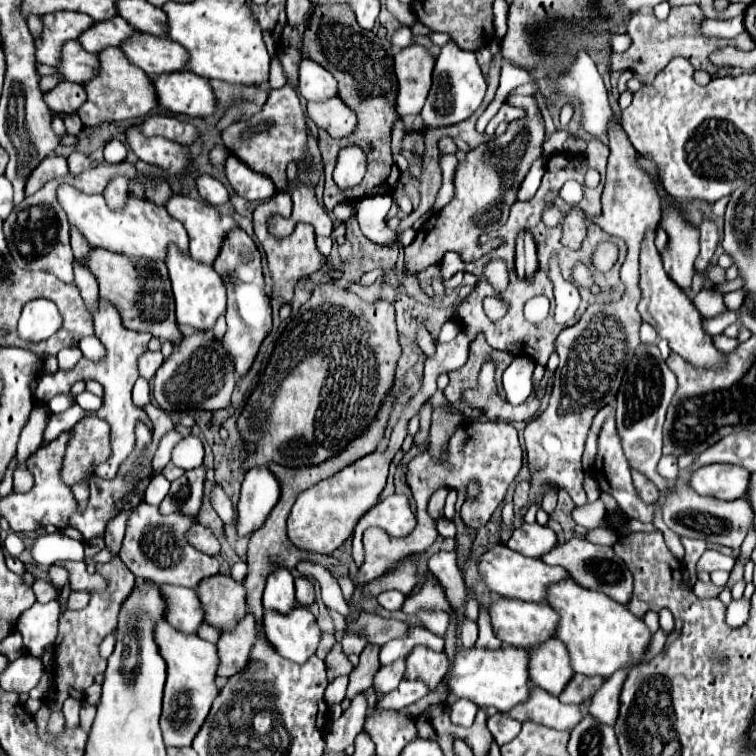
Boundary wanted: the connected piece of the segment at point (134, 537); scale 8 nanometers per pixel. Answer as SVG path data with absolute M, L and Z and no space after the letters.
M142 501L136 509L132 509L128 517L126 537L124 537L118 557L126 563L126 567L136 577L144 577L156 583L170 583L170 585L182 585L182 587L196 589L202 579L212 577L220 571L220 563L216 557L198 553L186 541L186 533L194 523L196 521L186 517L184 513L160 515L158 507Z

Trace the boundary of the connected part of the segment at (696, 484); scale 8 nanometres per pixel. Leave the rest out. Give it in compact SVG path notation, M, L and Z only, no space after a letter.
M704 465L696 469L690 477L690 487L708 497L716 499L738 499L746 493L750 481L750 471L738 465Z

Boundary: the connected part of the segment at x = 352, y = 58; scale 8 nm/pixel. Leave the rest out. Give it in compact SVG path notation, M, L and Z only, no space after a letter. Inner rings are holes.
M316 5L304 31L302 57L316 61L336 77L340 85L340 99L346 105L350 105L350 109L354 109L354 113L358 115L358 129L348 139L332 139L328 133L320 131L320 153L324 161L325 176L324 205L328 207L328 211L332 211L334 205L342 203L346 197L348 201L354 201L372 193L374 195L388 193L388 179L390 179L390 191L392 191L396 187L400 171L392 161L392 151L390 151L390 131L394 121L398 119L398 113L394 109L398 83L394 75L390 41L378 37L372 31L362 29L356 21L354 11L346 5ZM368 141L374 143L374 151L368 153L366 177L362 179L360 185L348 189L348 193L340 191L333 180L338 151L348 145L366 147Z

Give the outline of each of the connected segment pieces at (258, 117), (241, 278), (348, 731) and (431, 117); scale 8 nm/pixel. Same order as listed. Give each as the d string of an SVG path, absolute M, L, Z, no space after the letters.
M286 83L282 89L272 89L268 103L250 119L232 123L226 131L222 131L224 145L232 155L238 155L250 169L268 175L276 187L284 187L286 183L286 165L296 161L304 167L302 159L306 155L306 119L296 95L296 89Z
M242 229L232 231L222 245L214 269L224 279L224 285L228 289L228 311L226 311L228 329L222 339L222 345L232 355L236 375L244 377L250 371L264 337L272 331L272 307L270 297L264 293L260 253L254 241Z
M356 695L350 707L342 713L342 717L328 725L325 733L326 751L342 751L348 745L352 745L356 735L362 731L362 725L366 721L366 711L368 705L364 695Z
M454 41L446 43L434 67L434 83L428 93L426 105L420 111L424 129L448 127L466 121L480 107L484 93L486 93L486 79L480 71L476 55L472 51L462 51Z

